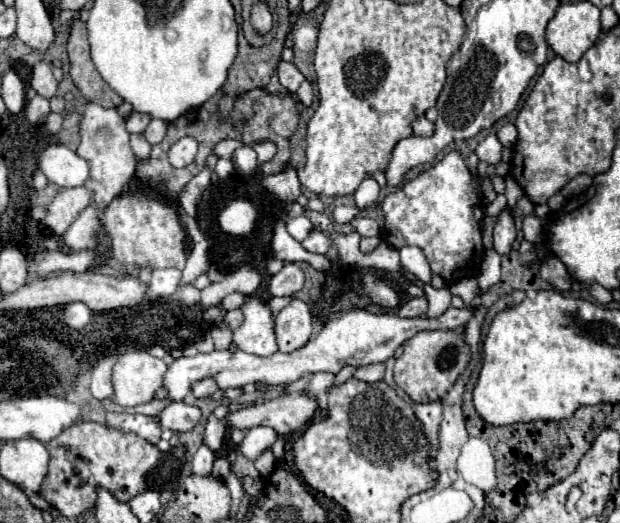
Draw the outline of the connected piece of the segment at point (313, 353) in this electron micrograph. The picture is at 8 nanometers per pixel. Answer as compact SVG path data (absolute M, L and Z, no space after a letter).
M448 308L442 316L438 318L400 318L393 312L383 314L372 314L365 309L354 309L346 312L340 320L328 322L314 338L304 348L298 348L296 352L282 354L276 352L268 358L252 356L242 350L238 352L210 352L210 354L196 354L192 358L178 358L174 360L162 380L162 388L168 392L166 400L170 402L182 402L192 394L192 384L202 380L202 378L216 378L218 386L222 390L226 388L238 388L244 384L256 384L256 382L266 382L266 384L288 384L294 382L306 374L314 372L340 372L344 366L366 366L366 364L376 364L376 362L386 362L396 348L416 336L420 330L452 330L464 326L472 316L472 308Z

